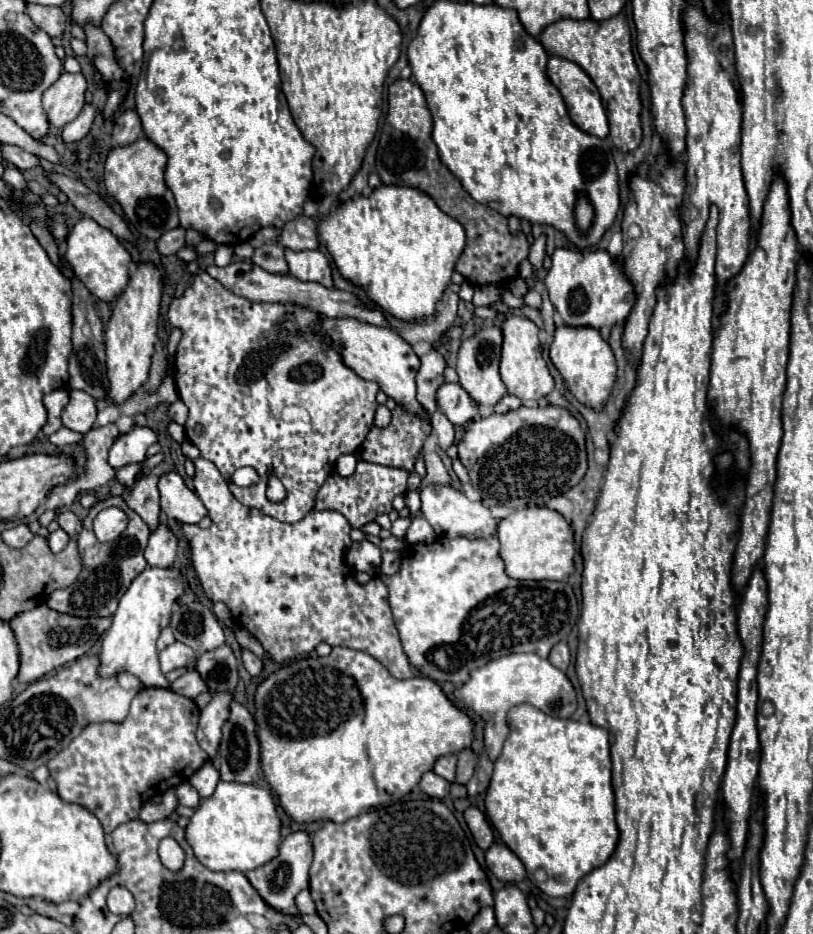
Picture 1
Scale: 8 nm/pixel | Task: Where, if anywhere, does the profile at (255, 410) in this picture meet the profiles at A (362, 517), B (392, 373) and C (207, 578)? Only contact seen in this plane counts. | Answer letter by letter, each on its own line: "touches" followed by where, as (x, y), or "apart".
A: touches (320, 487)
B: touches (342, 360)
C: touches (245, 504)

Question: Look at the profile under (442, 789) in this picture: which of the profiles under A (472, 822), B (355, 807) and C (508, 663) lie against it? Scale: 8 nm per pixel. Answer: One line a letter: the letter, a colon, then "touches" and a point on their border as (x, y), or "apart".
A: apart
B: touches (422, 775)
C: apart

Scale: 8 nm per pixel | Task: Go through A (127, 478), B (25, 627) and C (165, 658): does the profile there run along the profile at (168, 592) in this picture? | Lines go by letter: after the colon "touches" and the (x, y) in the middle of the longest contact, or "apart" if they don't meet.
A: apart
B: touches (105, 630)
C: touches (159, 664)

